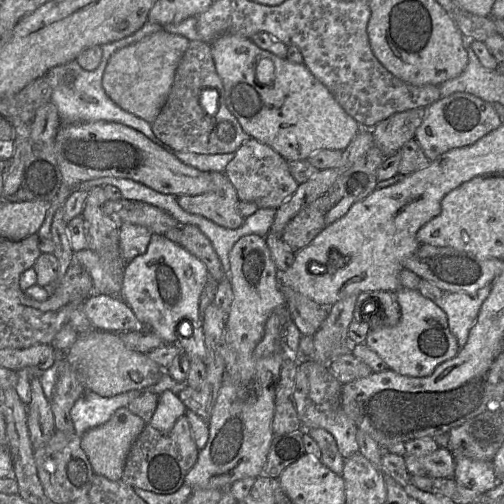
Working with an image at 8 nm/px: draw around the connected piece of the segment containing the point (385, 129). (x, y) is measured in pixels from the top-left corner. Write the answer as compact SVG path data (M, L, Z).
M414 108L398 112L376 124L372 129L374 146L378 147L385 157L399 151L401 147L413 139L416 129L421 125L426 115L426 108Z

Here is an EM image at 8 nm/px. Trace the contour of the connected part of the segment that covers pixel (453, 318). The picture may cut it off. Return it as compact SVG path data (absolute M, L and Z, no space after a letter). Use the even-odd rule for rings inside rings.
M489 284L475 292L445 292L434 301L446 313L449 329L460 349L467 342L469 331L491 288Z

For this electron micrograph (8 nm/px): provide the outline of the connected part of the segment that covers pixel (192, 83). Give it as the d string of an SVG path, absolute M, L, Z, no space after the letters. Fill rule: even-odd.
M201 40L190 41L174 76L169 95L155 120L151 123L155 136L175 151L198 154L225 154L235 151L249 138L224 100L224 89L213 61L211 46ZM214 88L219 93L218 110L209 114L199 104L200 92Z

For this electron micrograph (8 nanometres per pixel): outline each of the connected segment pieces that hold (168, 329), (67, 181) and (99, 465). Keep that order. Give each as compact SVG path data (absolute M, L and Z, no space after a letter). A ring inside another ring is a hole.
M152 234L147 250L125 264L120 298L130 306L138 322L149 326L165 344L178 344L179 322L200 321L199 300L209 280L207 268L202 261L163 234Z
M93 121L72 124L61 124L55 137L55 154L61 172L61 186L71 189L76 185L102 177L128 178L144 184L163 194L200 195L218 191L212 172L200 171L181 162L174 154L152 142L144 134L117 122Z
M126 406L118 408L104 424L87 430L81 436L81 447L88 457L94 474L112 481L120 480L130 448L145 426L145 422L130 412Z

